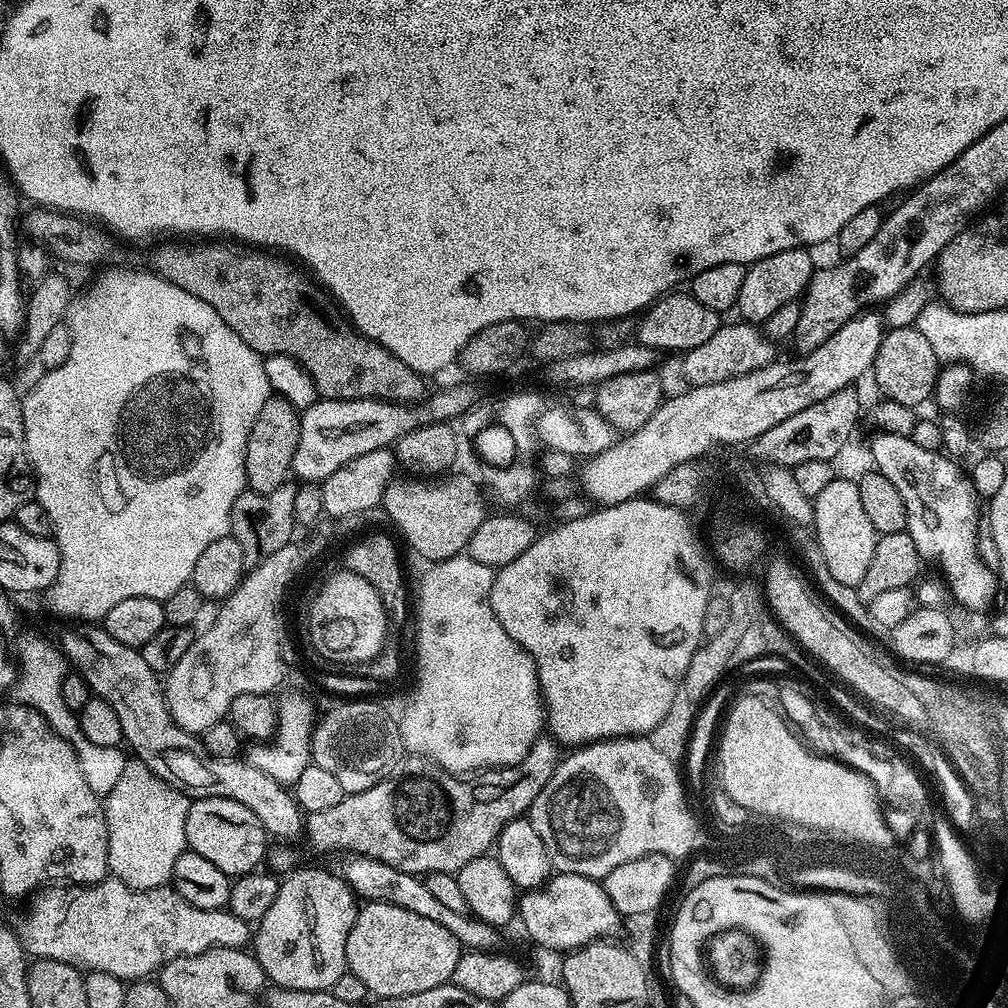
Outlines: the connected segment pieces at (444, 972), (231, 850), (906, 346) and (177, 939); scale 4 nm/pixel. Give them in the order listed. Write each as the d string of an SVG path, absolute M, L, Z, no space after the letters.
M365 903L357 911L354 926L350 926L350 934L346 938L346 968L354 974L354 978L362 981L362 986L376 998L402 998L406 994L422 994L422 990L434 990L434 986L449 983L462 955L462 946L446 930L446 926L438 926L438 922L430 922L430 918L422 918L422 914L414 914L411 910L402 910L402 906L393 904Z
M202 798L191 801L189 814L186 815L185 842L187 847L193 852L202 854L202 858L207 858L214 866L218 866L218 870L222 870L222 874L235 878L257 871L261 867L260 859L263 856L265 859L266 856L264 840L266 841L266 833L262 822L258 822L256 815L250 810L246 810L246 806L242 806L242 802L234 802L230 798Z
M889 328L885 331L878 346L878 354L870 369L870 376L880 387L880 396L886 400L902 402L902 406L916 410L919 404L933 399L936 391L936 378L940 375L941 360L936 357L930 342L917 330L911 328Z
M105 878L97 884L44 886L31 893L28 902L18 935L29 957L66 962L85 973L114 974L114 978L125 982L151 977L179 956L202 954L211 948L244 948L250 940L250 925L242 918L224 908L198 910L171 886L144 891L132 889L118 879Z

